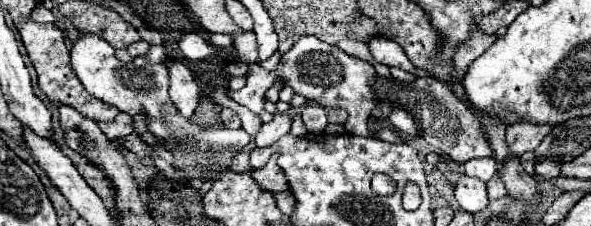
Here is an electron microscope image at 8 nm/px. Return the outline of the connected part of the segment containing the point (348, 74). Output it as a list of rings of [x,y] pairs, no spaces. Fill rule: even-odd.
[[[300,37],[294,47],[282,55],[278,65],[278,75],[284,85],[292,87],[294,93],[306,97],[308,101],[316,101],[324,107],[342,107],[348,111],[348,118],[343,124],[348,133],[368,137],[368,119],[370,111],[376,103],[374,93],[370,89],[374,81],[374,67],[366,61],[354,59],[346,55],[342,49],[328,45],[316,37]]]

